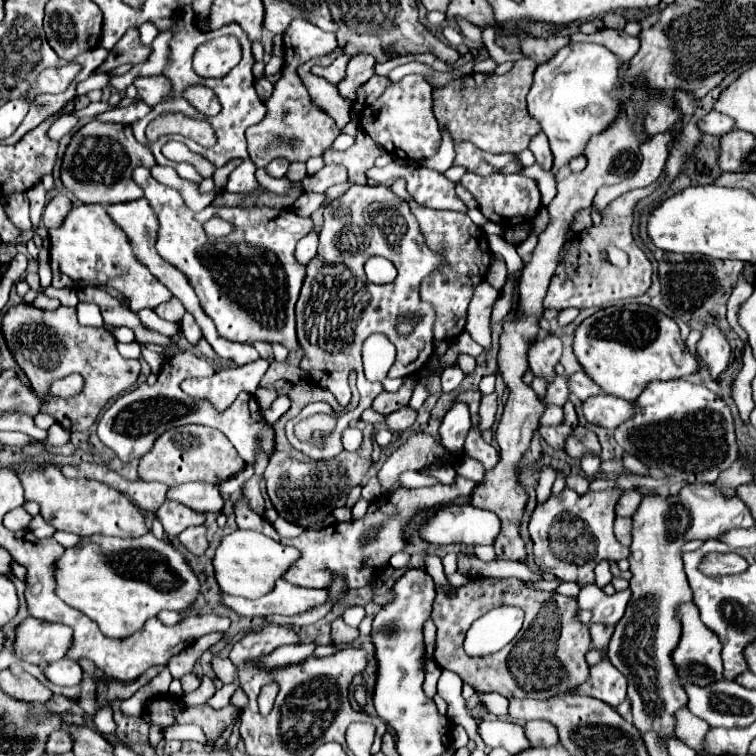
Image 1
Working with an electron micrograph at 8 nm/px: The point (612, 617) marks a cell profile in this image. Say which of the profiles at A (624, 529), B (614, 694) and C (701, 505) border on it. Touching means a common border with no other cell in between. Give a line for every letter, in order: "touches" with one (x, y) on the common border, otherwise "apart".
A: apart
B: apart
C: touches (625, 607)

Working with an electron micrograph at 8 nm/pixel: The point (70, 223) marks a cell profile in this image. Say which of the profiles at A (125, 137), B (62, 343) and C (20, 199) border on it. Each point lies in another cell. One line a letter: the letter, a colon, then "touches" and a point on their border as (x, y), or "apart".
A: touches (93, 203)
B: apart
C: apart

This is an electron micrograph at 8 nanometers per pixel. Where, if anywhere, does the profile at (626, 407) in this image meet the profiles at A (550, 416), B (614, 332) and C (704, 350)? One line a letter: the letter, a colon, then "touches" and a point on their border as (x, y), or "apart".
A: apart
B: touches (618, 397)
C: apart

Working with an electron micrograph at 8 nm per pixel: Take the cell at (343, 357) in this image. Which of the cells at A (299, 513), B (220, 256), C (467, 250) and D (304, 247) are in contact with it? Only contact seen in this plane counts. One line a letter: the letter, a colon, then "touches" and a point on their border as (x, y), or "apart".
A: touches (309, 455)
B: touches (295, 308)
C: touches (427, 246)
D: touches (316, 250)

